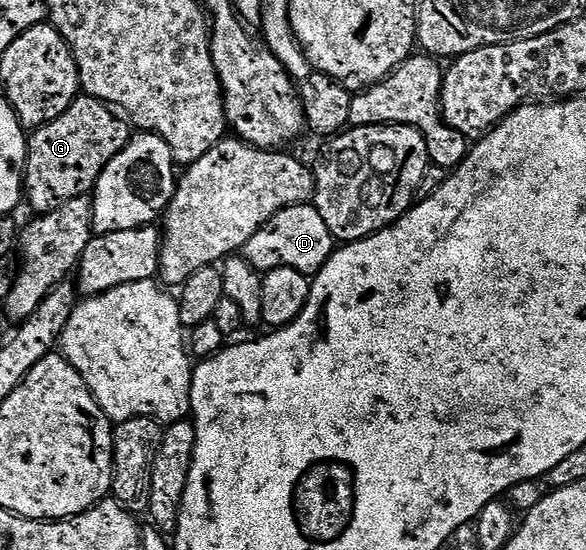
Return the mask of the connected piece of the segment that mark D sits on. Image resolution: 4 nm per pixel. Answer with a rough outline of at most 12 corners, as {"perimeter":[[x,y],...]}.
{"perimeter":[[314,205],[285,207],[243,246],[255,271],[311,277],[337,240]]}

